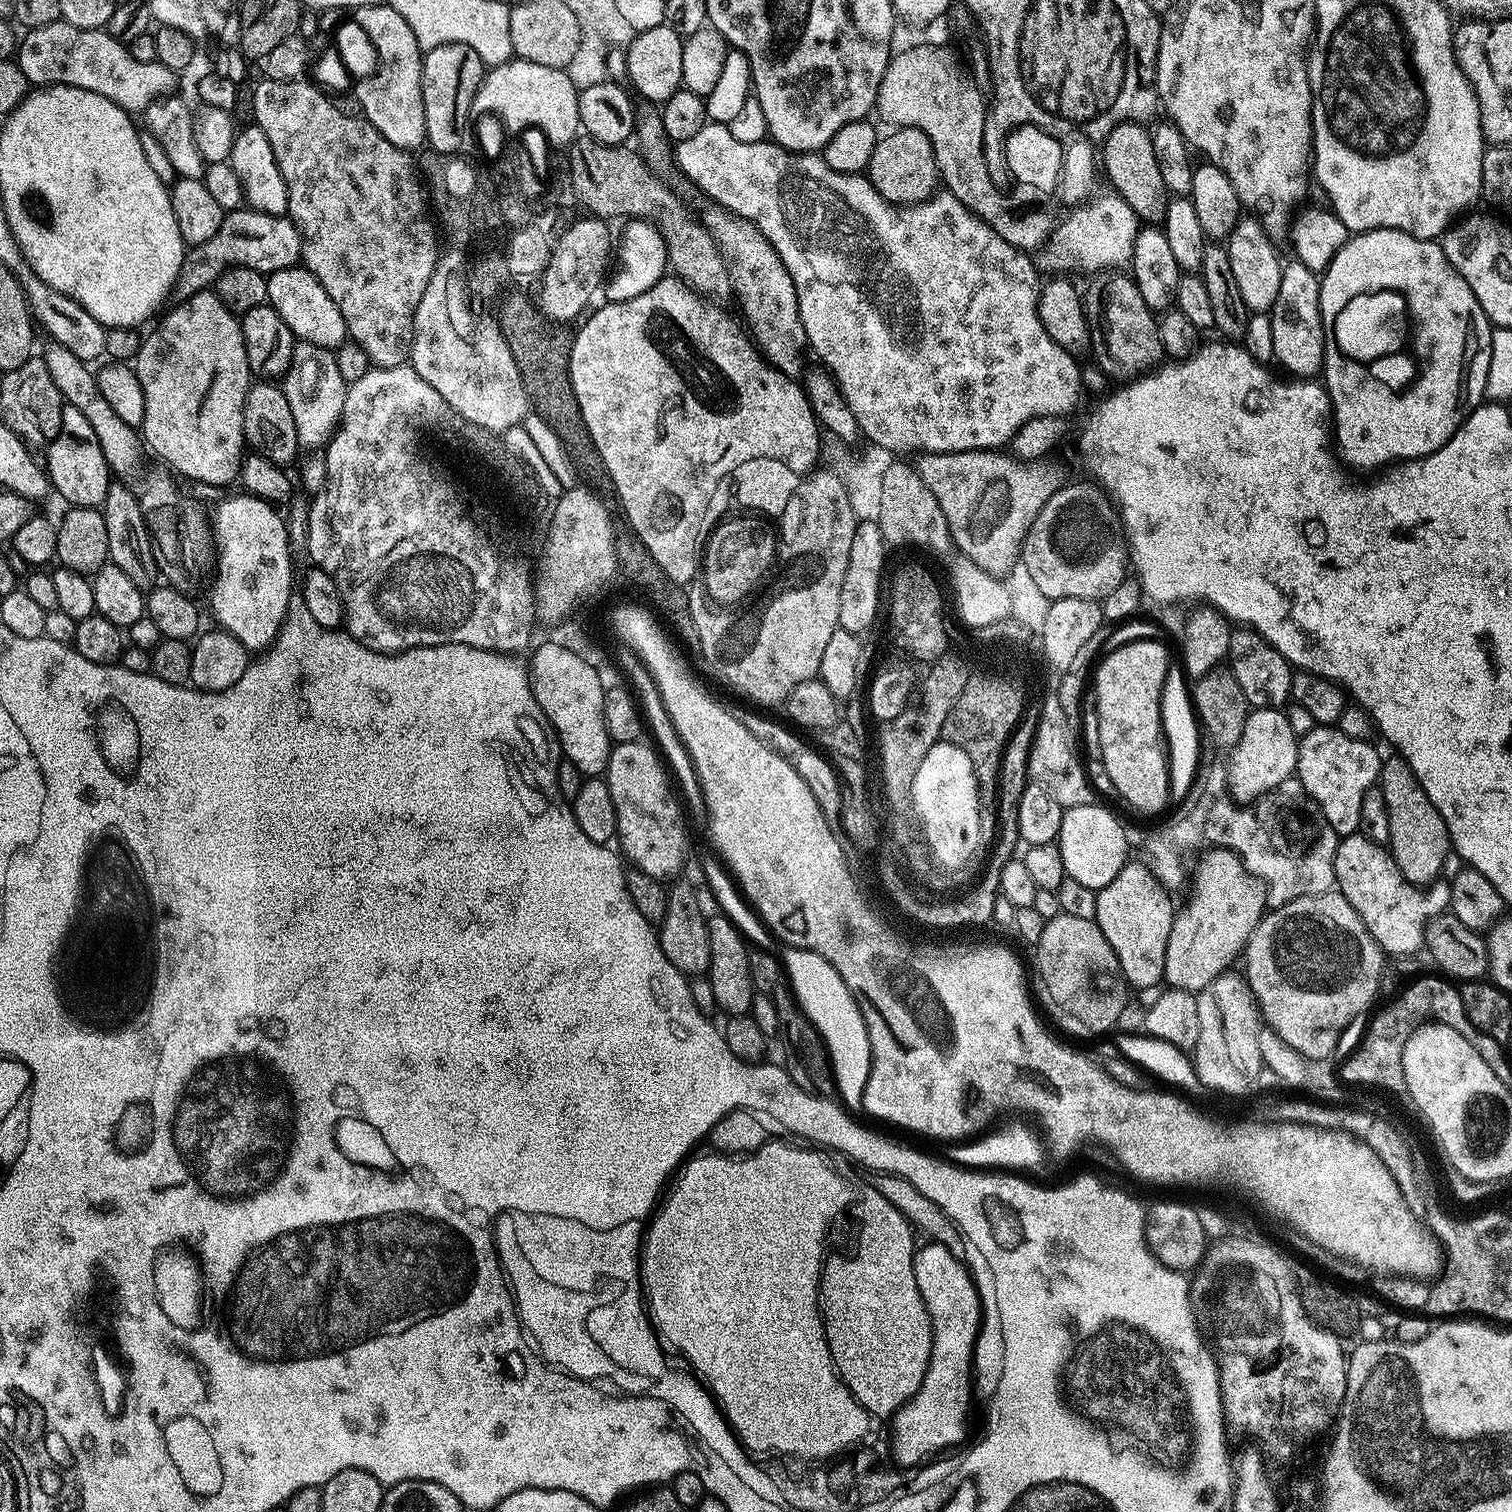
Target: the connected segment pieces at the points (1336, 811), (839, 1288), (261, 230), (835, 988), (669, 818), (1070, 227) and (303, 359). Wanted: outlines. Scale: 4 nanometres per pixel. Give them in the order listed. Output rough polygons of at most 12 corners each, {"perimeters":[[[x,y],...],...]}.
{"perimeters":[[[1336,726],[1299,737],[1295,779],[1337,837],[1359,829],[1382,755]],[[892,1254],[829,1264],[840,1381],[891,1418],[926,1378],[932,1319]],[[240,206],[189,247],[181,277],[215,285],[230,268],[263,274],[301,263],[288,216]],[[782,956],[799,1009],[832,1059],[837,1093],[863,1109],[872,1051],[860,1007],[832,963]],[[615,745],[619,851],[661,882],[688,832],[655,750]],[[1117,194],[1075,207],[1041,272],[1127,269],[1142,223]],[[297,343],[282,387],[301,445],[327,445],[348,385],[335,351]]]}

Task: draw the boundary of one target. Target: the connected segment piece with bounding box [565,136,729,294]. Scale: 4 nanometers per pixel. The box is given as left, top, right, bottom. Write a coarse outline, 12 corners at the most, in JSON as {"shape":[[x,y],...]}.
{"shape":[[580,136],[596,212],[651,218],[667,263],[702,294],[729,291],[713,238],[635,149]]}

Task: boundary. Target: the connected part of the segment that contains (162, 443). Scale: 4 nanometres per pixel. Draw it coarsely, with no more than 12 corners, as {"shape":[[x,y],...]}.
{"shape":[[182,301],[134,361],[142,440],[177,477],[246,457],[237,314]]}

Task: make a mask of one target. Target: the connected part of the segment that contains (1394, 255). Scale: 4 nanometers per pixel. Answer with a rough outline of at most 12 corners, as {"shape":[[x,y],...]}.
{"shape":[[1353,235],[1320,282],[1399,297],[1384,392],[1324,348],[1339,455],[1434,454],[1485,399],[1494,325],[1436,240]]}

